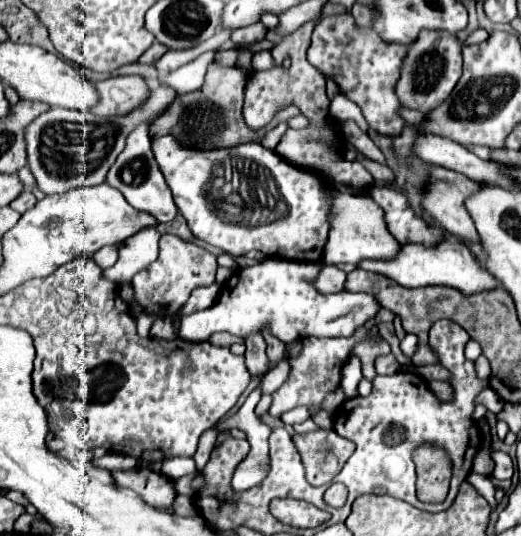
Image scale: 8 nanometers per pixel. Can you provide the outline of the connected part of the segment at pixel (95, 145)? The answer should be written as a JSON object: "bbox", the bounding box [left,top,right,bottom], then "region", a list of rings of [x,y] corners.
{"bbox":[25,85,175,195],"region":[[[157,85],[155,89],[151,89],[147,103],[141,109],[129,113],[127,117],[99,117],[95,113],[83,113],[59,107],[53,107],[47,113],[39,115],[25,131],[27,159],[37,179],[37,187],[45,195],[53,195],[53,193],[65,193],[67,189],[75,189],[81,185],[103,183],[107,171],[115,163],[117,155],[123,151],[127,135],[141,121],[149,121],[157,113],[161,113],[167,105],[171,105],[173,99],[175,99],[173,89]]]}

